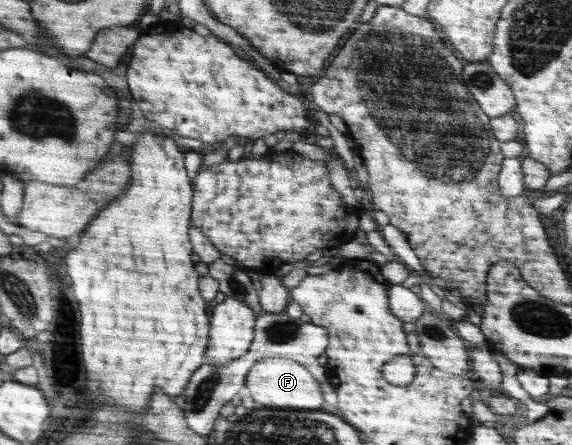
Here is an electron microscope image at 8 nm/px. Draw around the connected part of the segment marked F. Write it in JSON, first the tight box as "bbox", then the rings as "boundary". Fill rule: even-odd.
{"bbox":[244,358,322,410],"boundary":[[[262,358],[257,360],[246,375],[244,386],[252,400],[258,404],[254,410],[261,410],[265,406],[294,406],[294,408],[308,408],[316,410],[322,406],[322,390],[314,376],[298,363],[290,358]]]}

